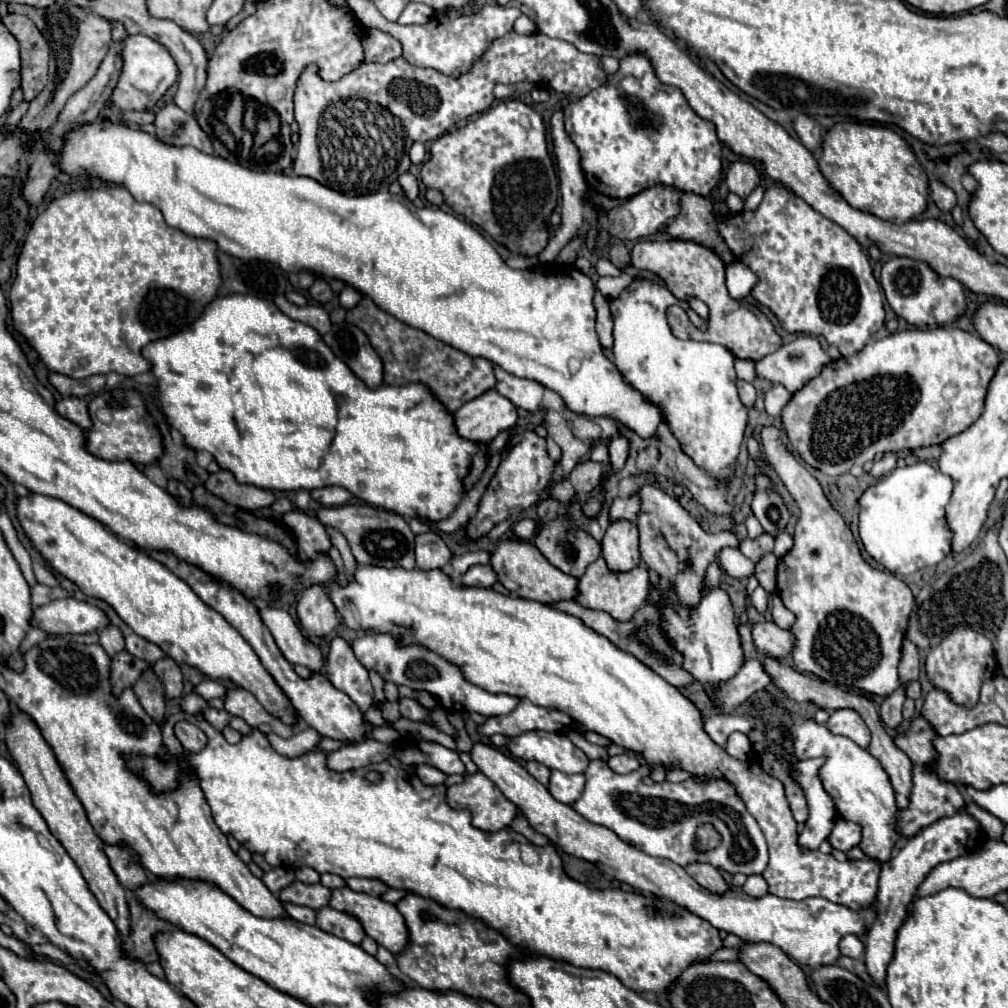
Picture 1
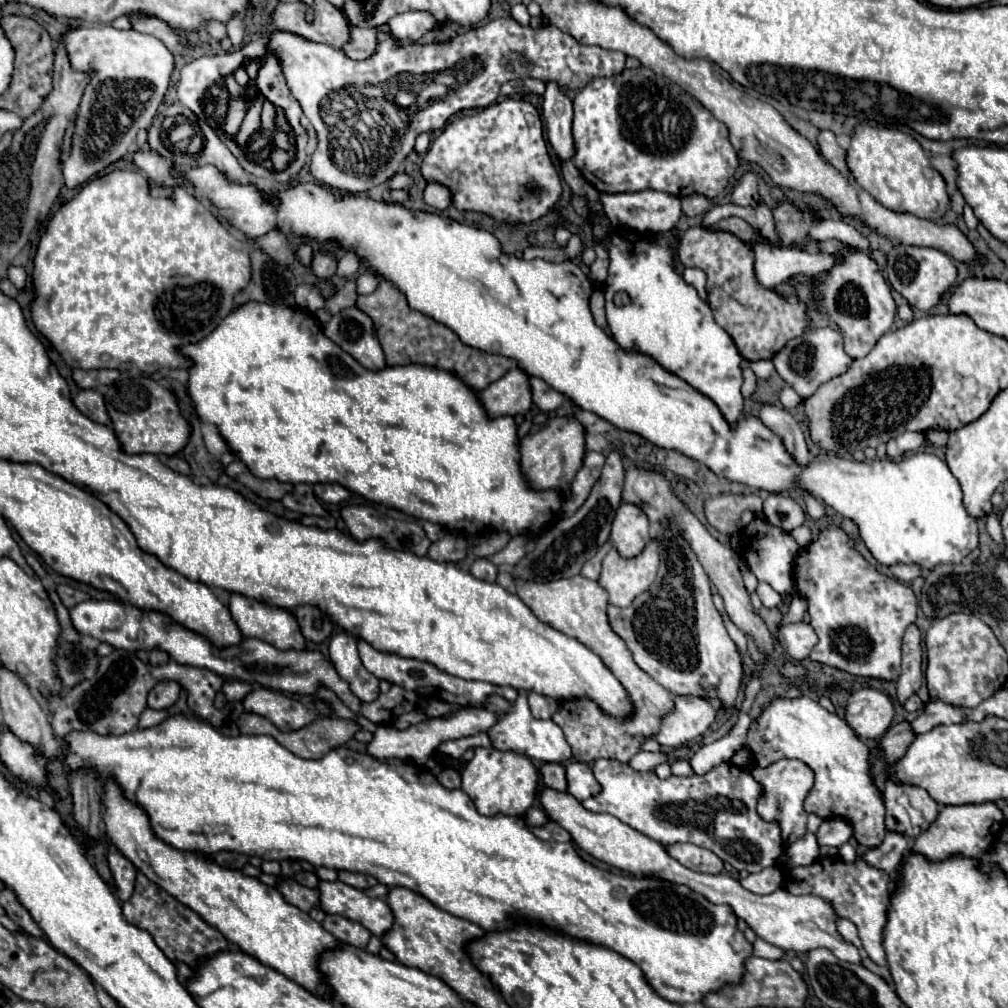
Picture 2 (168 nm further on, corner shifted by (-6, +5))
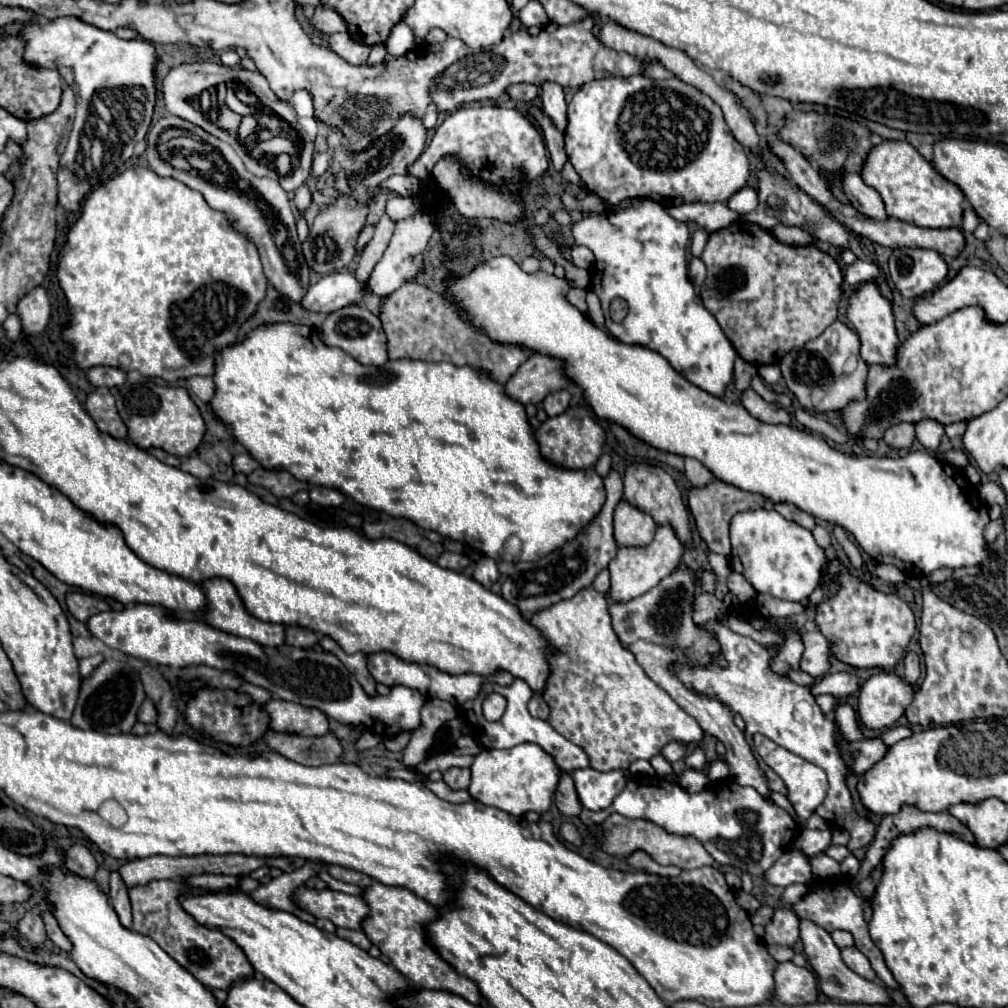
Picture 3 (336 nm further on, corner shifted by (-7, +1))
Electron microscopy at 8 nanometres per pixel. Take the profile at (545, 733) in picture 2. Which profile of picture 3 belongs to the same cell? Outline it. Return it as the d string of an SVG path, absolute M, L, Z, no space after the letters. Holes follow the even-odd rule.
M519 678L513 680L513 684L507 686L507 688L497 686L497 684L485 684L485 686L481 688L481 694L479 694L475 700L469 700L469 702L463 704L461 712L463 712L465 722L467 722L469 728L471 728L473 738L475 738L483 748L513 748L513 746L517 746L517 744L531 742L531 744L541 746L541 748L555 760L555 764L557 764L563 772L569 772L569 774L571 774L571 772L577 770L577 768L587 768L587 766L589 766L587 754L585 754L579 746L575 746L573 742L569 742L567 738L563 738L549 722L539 720L539 718L533 718L533 716L529 714L527 702L531 700L531 696L533 696L531 688L529 688L523 680L519 680ZM491 692L497 692L497 694L501 694L501 696L507 698L507 710L505 710L503 718L497 720L497 722L487 722L485 716L483 716L483 710L481 710L483 700L485 700Z

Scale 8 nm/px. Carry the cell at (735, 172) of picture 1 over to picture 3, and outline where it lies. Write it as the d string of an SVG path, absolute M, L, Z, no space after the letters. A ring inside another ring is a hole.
M745 186L745 188L741 188L737 194L733 194L729 198L727 206L731 210L735 210L737 214L747 214L747 212L751 212L751 210L757 208L757 192L753 188Z

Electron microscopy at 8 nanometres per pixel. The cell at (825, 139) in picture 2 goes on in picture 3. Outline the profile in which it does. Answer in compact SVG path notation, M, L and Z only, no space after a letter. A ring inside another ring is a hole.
M845 174L845 178L841 178L841 186L843 192L847 196L847 200L865 216L875 218L875 220L885 220L887 212L883 206L881 196L877 194L877 190L873 190L871 186L867 186L859 174Z

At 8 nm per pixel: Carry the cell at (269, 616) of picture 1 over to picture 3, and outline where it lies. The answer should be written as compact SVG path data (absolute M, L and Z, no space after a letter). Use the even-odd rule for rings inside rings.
M213 578L213 580L207 580L203 582L203 592L207 596L207 612L203 616L203 620L207 624L211 624L213 628L217 630L223 630L227 634L233 634L233 636L241 636L241 638L249 638L261 646L281 646L285 644L285 628L281 624L273 624L273 622L263 622L255 616L251 616L243 602L241 602L241 596L237 594L235 586L229 582L229 580L223 580L223 578Z

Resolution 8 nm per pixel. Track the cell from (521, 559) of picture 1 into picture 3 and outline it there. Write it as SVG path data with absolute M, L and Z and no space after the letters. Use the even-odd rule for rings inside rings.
M585 588L575 594L571 600L557 602L545 610L539 610L531 616L531 624L537 626L545 638L555 644L557 654L551 656L551 676L543 690L543 700L549 704L549 724L567 740L581 746L589 756L589 766L599 772L609 770L627 770L631 762L659 754L661 748L671 742L699 742L703 738L703 730L693 716L677 706L677 702L657 686L635 660L635 656L621 646L611 618L609 606L603 594L593 588Z

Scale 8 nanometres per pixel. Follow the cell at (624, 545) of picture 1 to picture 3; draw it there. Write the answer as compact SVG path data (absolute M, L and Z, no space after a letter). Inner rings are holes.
M621 500L615 508L615 540L619 546L647 546L655 536L655 520Z

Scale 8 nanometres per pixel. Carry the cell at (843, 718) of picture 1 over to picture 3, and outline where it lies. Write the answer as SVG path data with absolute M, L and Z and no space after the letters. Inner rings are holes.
M893 672L871 676L859 692L859 722L867 730L885 730L893 726L913 698L913 688L901 682Z

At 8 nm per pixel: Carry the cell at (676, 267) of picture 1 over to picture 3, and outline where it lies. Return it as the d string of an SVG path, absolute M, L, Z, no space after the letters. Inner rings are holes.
M737 220L731 226L709 234L701 260L707 266L707 278L701 288L701 300L705 308L715 316L725 336L735 346L737 354L749 364L779 364L779 360L789 350L801 348L805 342L817 338L829 324L837 320L843 276L835 258L815 246L787 246L777 242L771 232L755 224Z

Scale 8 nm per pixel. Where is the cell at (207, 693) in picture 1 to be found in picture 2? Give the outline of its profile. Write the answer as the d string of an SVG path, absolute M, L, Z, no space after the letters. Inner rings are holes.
M226 680L222 686L222 692L224 692L226 700L230 700L230 702L244 700L250 690L252 690L252 686L246 682L240 682L240 680Z

